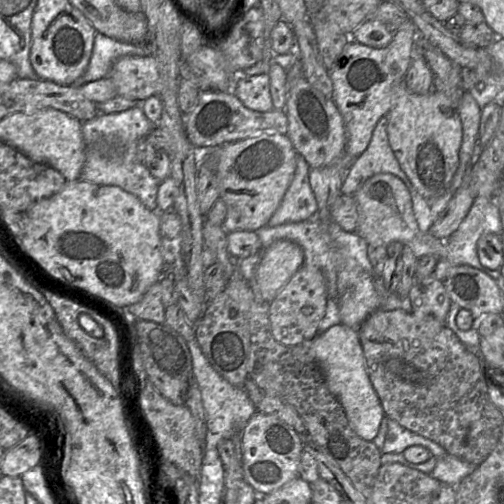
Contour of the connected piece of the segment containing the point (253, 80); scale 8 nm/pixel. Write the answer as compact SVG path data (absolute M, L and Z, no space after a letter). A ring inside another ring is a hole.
M268 74L239 75L234 80L233 94L250 110L263 113L274 109Z

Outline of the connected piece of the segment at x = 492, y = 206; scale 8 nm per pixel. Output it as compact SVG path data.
M482 196L476 197L469 212L459 227L445 240L446 256L445 258L439 258L437 260L433 272L434 277L442 282L446 277L450 267L456 265L468 265L485 272L498 283L502 284L503 277L500 270L491 270L484 267L480 263L477 254L477 241L482 234L494 233L501 236L502 231L503 227L500 218L500 212L495 202L491 198Z

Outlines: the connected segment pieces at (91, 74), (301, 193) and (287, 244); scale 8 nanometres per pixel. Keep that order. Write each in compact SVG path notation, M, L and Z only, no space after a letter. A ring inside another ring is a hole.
M96 32L88 65L72 85L80 87L90 81L107 77L113 63L126 55L139 56L149 53L145 44L129 44Z
M297 154L294 177L267 226L306 221L316 216L318 206L309 182L310 168L305 158Z
M290 240L274 242L263 254L256 279L265 302L272 302L292 275L304 264L302 248Z

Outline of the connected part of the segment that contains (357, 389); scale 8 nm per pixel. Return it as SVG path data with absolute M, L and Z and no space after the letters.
M337 324L319 333L311 341L310 357L320 368L328 389L342 405L352 429L361 438L372 441L385 414L368 375L357 328Z

